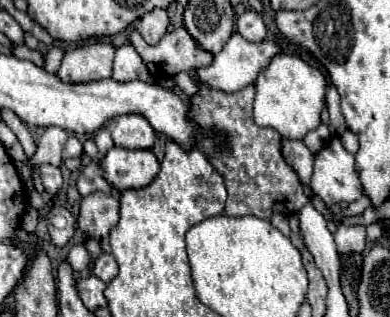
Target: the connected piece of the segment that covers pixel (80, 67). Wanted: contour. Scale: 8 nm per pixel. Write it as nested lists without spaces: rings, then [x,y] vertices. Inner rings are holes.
[[[93,42],[69,50],[61,62],[57,76],[63,82],[91,82],[111,78],[115,46],[109,42]]]

